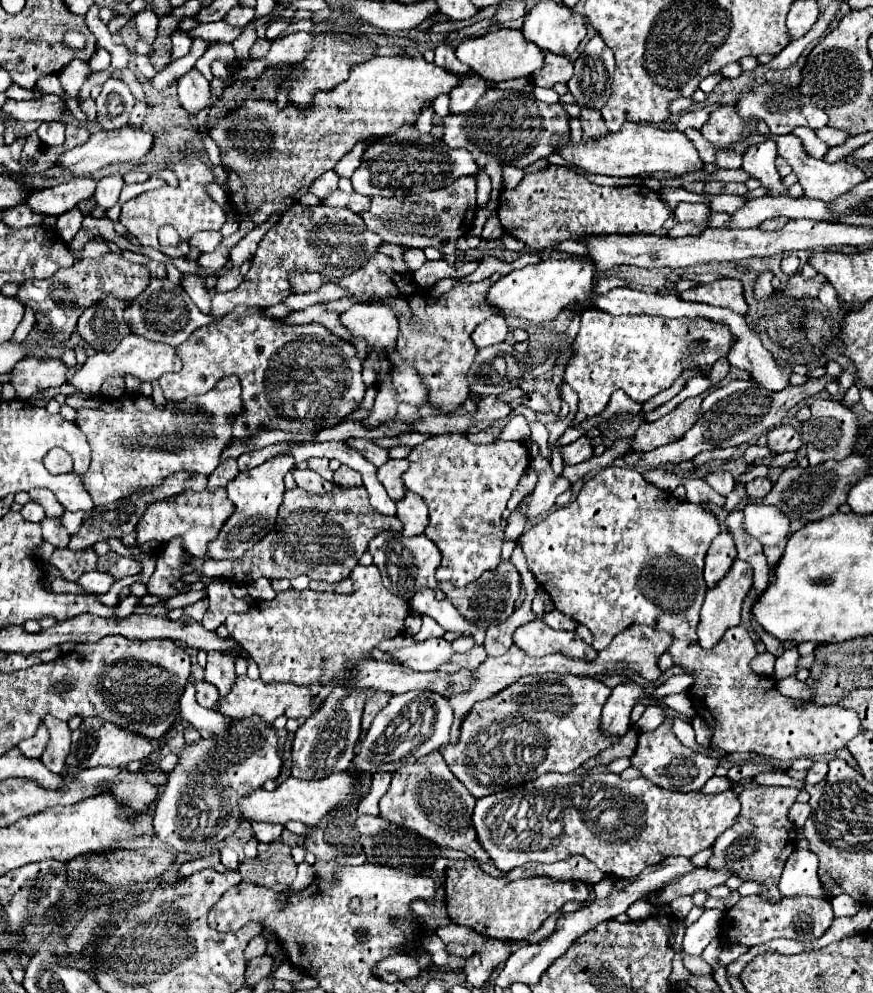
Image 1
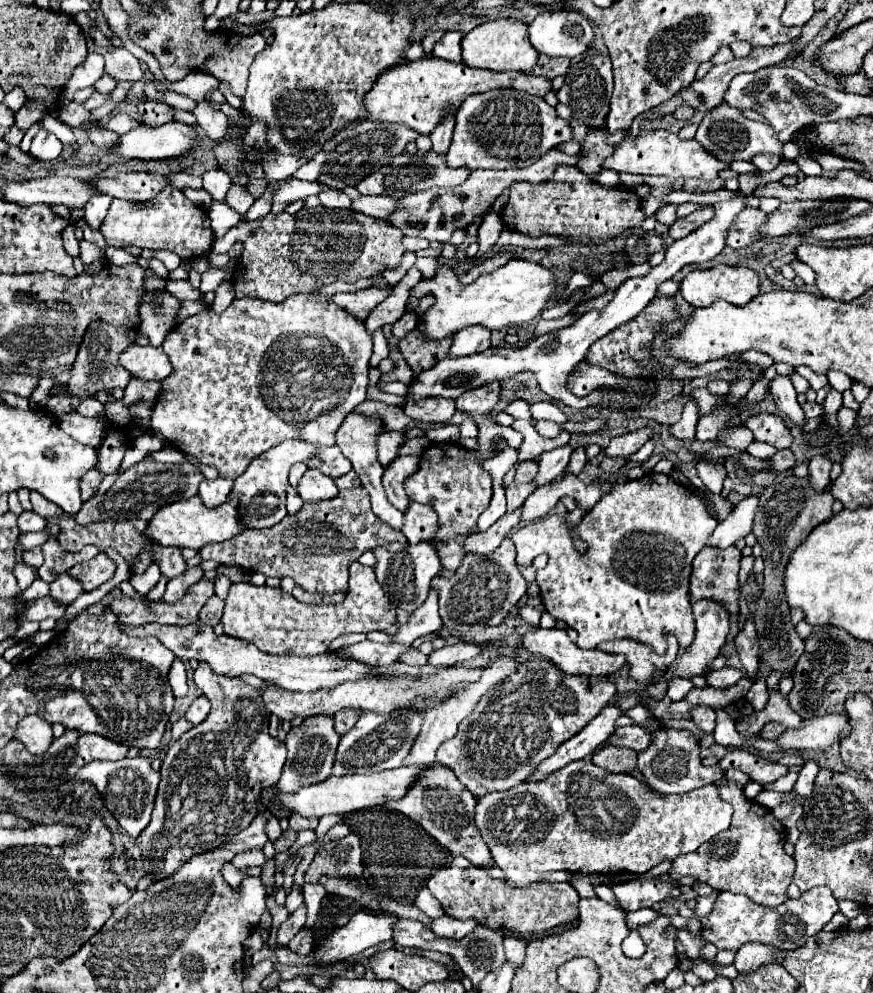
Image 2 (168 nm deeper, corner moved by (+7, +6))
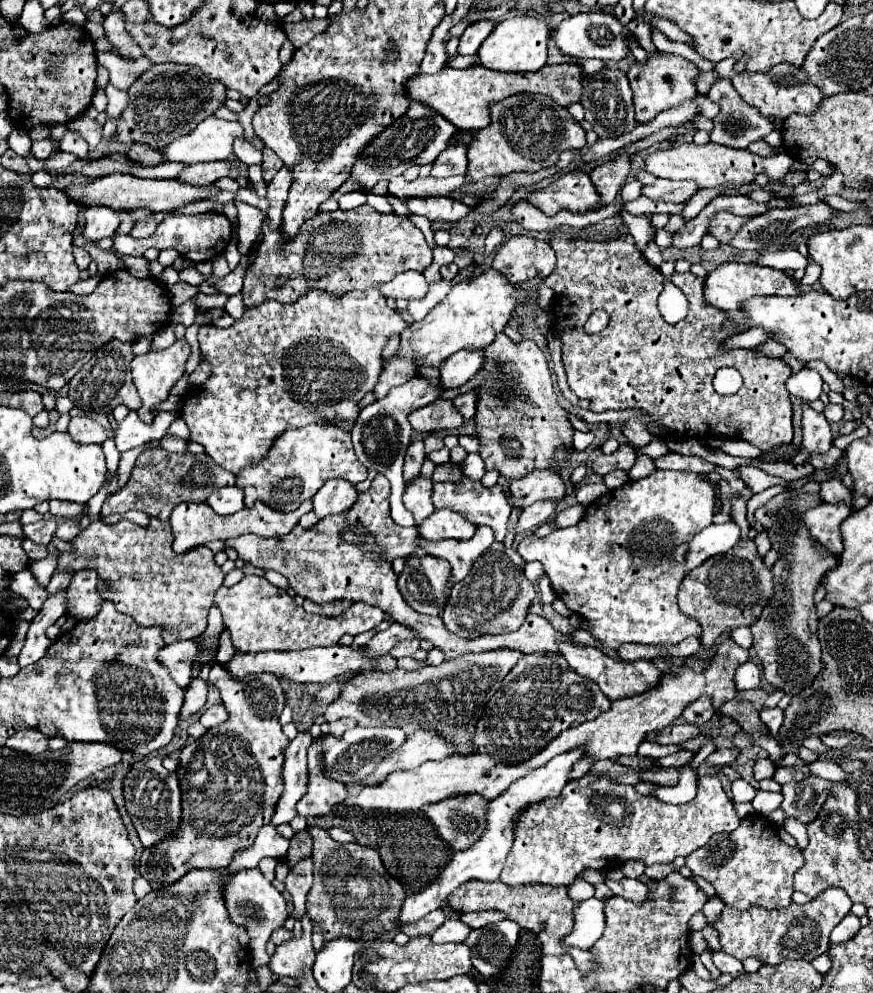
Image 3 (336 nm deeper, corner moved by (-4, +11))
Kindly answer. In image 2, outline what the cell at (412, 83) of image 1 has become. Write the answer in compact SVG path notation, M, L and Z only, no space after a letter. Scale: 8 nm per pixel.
M422 57L422 59L418 59L418 61L406 61L404 65L394 65L392 69L386 69L384 73L380 73L380 77L376 77L376 81L372 83L372 89L362 97L362 101L364 101L364 109L366 109L366 113L368 113L368 117L366 119L362 119L360 123L364 123L364 121L384 121L384 123L400 123L400 125L408 125L410 129L416 129L418 133L430 133L434 127L436 127L436 123L442 119L442 115L444 115L444 109L458 109L460 107L460 103L468 97L468 95L474 95L474 93L484 93L484 91L488 91L488 89L496 89L496 87L512 87L512 89L520 89L520 91L526 91L526 93L532 93L532 95L544 95L546 91L550 91L552 89L552 85L550 85L550 81L546 81L546 79L542 79L542 77L534 77L534 75L526 75L526 73L520 73L520 71L516 71L516 73L492 73L490 69L472 69L472 67L468 67L468 65L464 65L464 63L452 63L452 61L440 61L438 57Z

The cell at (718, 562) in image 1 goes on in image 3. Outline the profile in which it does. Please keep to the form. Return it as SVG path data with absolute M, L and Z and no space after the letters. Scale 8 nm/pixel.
M739 540L727 554L705 560L695 572L687 574L679 586L679 608L685 616L699 620L701 644L711 648L717 638L733 628L751 626L773 596L773 574L765 566L753 540Z

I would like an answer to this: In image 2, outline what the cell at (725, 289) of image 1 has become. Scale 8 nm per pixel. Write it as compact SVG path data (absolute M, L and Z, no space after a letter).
M716 265L688 273L680 283L682 297L694 307L708 307L718 299L746 305L758 295L758 275L748 267Z

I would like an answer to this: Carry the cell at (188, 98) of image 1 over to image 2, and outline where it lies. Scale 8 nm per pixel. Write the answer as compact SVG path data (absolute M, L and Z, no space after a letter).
M206 99L196 101L196 107L190 113L196 117L196 123L208 133L210 139L218 141L224 137L226 127L228 127L228 117L222 111L214 111L210 107L210 101Z

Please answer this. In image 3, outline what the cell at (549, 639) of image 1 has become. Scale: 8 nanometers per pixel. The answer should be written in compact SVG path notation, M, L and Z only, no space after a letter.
M561 642L561 644L559 644L559 652L565 656L565 660L569 662L569 666L571 666L577 674L581 674L581 676L591 678L593 682L597 682L599 688L603 690L603 694L611 698L611 702L621 700L621 698L631 698L631 696L643 694L643 692L647 692L649 688L655 688L655 686L661 682L661 676L663 676L649 660L617 662L617 660L609 658L607 654L603 654L601 650L591 648L591 646L573 646L573 644L569 644L569 642Z

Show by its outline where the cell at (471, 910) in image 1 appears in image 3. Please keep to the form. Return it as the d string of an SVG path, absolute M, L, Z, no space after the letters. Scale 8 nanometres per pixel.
M471 880L463 886L459 886L449 898L449 906L457 912L479 912L479 910L501 910L509 916L509 920L515 920L521 928L535 932L541 936L541 950L543 954L559 956L569 953L578 970L587 974L599 969L599 963L589 951L579 950L573 946L565 946L561 940L573 930L573 908L577 902L573 902L567 896L567 886L549 886L549 884L521 884L521 886L509 886L501 880L495 882L483 882L483 880Z

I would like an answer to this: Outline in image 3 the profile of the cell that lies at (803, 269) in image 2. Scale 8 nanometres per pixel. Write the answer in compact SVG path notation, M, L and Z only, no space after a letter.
M775 250L775 252L763 252L759 258L755 258L755 264L759 266L771 266L777 270L799 270L807 268L807 258L801 256L797 250Z

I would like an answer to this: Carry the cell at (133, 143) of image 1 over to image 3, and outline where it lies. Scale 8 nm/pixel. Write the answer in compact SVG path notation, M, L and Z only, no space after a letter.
M215 116L203 120L191 134L171 142L161 154L169 162L213 162L229 160L233 156L233 140L247 140L239 122L219 120Z

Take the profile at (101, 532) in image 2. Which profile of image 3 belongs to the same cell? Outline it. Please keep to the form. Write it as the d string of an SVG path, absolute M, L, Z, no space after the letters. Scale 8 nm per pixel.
M151 518L151 526L143 528L131 520L117 524L91 522L71 540L71 552L59 552L57 570L79 572L91 568L99 576L99 596L115 604L119 612L135 618L141 626L161 626L163 642L195 640L207 628L207 614L217 588L225 574L213 560L207 546L193 548L185 554L171 550L171 526Z

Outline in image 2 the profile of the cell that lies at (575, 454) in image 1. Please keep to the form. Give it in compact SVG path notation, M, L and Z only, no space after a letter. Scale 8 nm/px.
M562 445L552 451L544 451L542 459L540 459L540 471L538 471L534 483L538 487L542 487L546 483L552 483L558 475L562 475L570 461L570 453L572 453L570 445Z

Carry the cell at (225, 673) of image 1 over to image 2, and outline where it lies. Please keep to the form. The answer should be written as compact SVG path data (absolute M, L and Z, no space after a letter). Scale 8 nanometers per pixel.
M202 661L194 671L194 681L212 701L212 711L200 725L194 725L190 731L186 731L166 751L160 769L162 779L154 801L152 821L138 837L146 873L152 873L160 879L172 875L190 857L218 847L224 839L228 841L240 829L248 827L250 821L258 815L256 797L264 787L278 783L282 765L286 761L286 747L268 733L270 713L264 709L260 693L252 685L246 685L244 681L238 681L234 677L212 673L206 661Z

